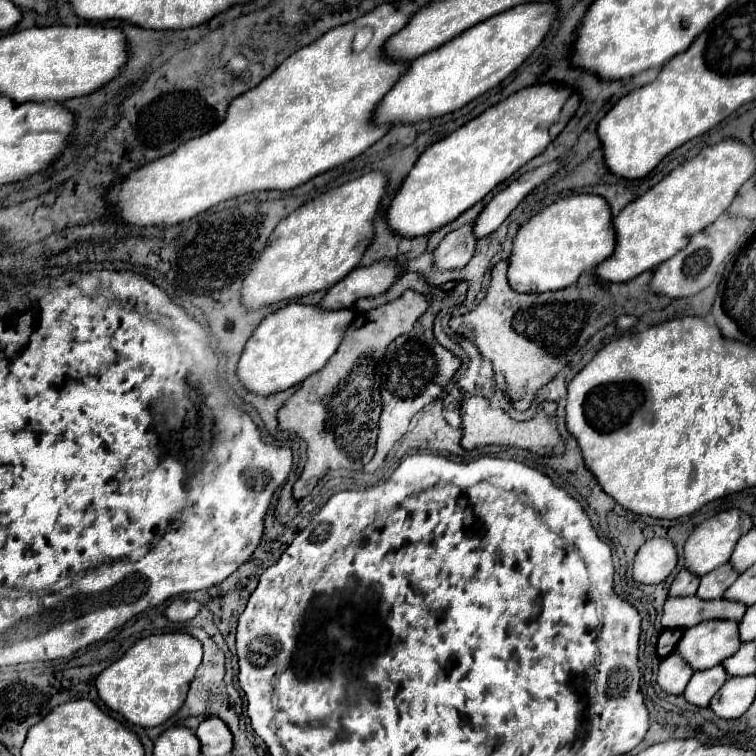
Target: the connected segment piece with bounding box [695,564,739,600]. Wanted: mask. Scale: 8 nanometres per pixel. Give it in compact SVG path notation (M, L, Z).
M723 564L721 568L717 568L713 574L705 574L701 578L699 590L697 590L697 598L701 600L715 600L721 598L725 594L725 590L737 580L737 572L731 568L731 564Z

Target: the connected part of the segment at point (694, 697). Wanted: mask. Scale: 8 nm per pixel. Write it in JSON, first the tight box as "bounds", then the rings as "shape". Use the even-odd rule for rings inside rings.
{"bounds":[683,666,727,708],"shape":[[[715,666],[711,670],[705,670],[705,672],[695,672],[683,692],[685,700],[689,704],[695,704],[695,706],[701,706],[701,708],[707,708],[711,698],[719,692],[719,688],[725,684],[727,680],[727,674],[721,666]]]}

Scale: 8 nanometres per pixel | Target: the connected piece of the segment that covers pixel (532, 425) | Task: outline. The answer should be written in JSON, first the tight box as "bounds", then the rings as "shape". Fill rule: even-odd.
{"bounds":[461,396,565,456],"shape":[[[475,396],[463,400],[461,416],[463,416],[463,440],[461,446],[465,450],[473,450],[479,446],[499,444],[499,446],[517,446],[529,452],[539,452],[539,456],[561,456],[565,452],[565,442],[557,432],[557,418],[555,418],[557,404],[555,402],[541,402],[537,414],[527,422],[513,420],[501,408],[493,408],[487,398]]]}

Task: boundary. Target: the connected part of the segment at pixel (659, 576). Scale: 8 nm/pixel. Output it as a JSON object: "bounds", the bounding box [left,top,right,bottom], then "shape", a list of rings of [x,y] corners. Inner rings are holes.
{"bounds":[633,540,677,584],"shape":[[[647,540],[633,562],[633,580],[639,584],[659,584],[677,566],[677,550],[671,540]]]}

